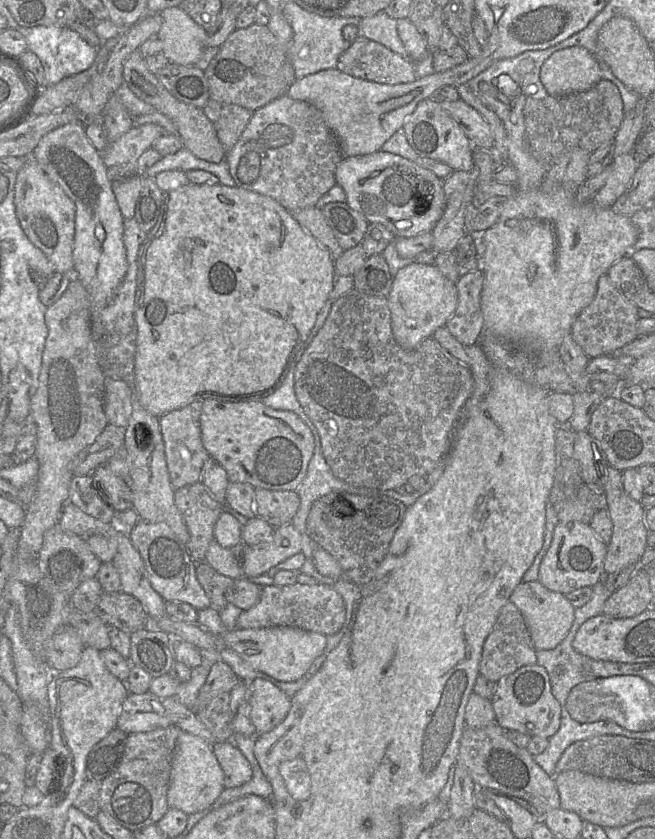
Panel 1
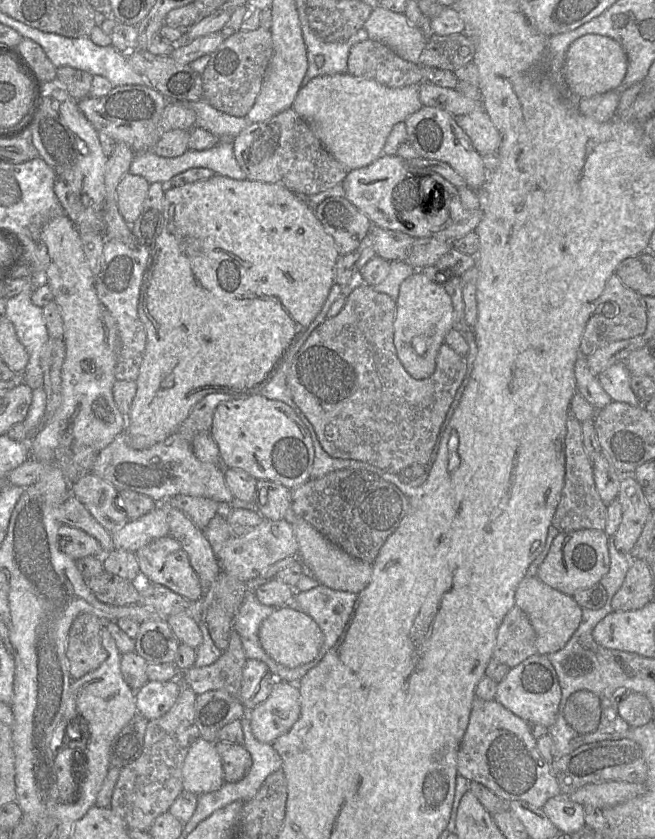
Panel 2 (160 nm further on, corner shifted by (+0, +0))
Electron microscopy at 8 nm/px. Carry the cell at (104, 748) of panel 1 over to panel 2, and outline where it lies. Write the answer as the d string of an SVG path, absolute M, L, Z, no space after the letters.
M136 713L117 733L110 746L110 767L124 768L139 757L148 722L149 720Z

